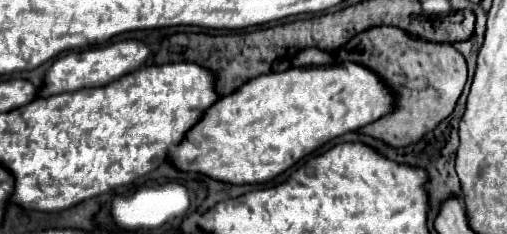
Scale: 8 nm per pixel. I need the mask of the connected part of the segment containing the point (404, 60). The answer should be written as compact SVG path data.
M371 28L355 38L351 38L335 54L323 52L319 48L307 48L299 52L293 66L321 66L333 62L359 62L375 70L389 88L397 92L397 106L391 114L361 128L363 134L381 138L383 142L399 148L419 142L427 132L435 130L441 120L445 120L453 110L467 82L467 62L461 52L451 44L433 44L405 34L399 28Z

